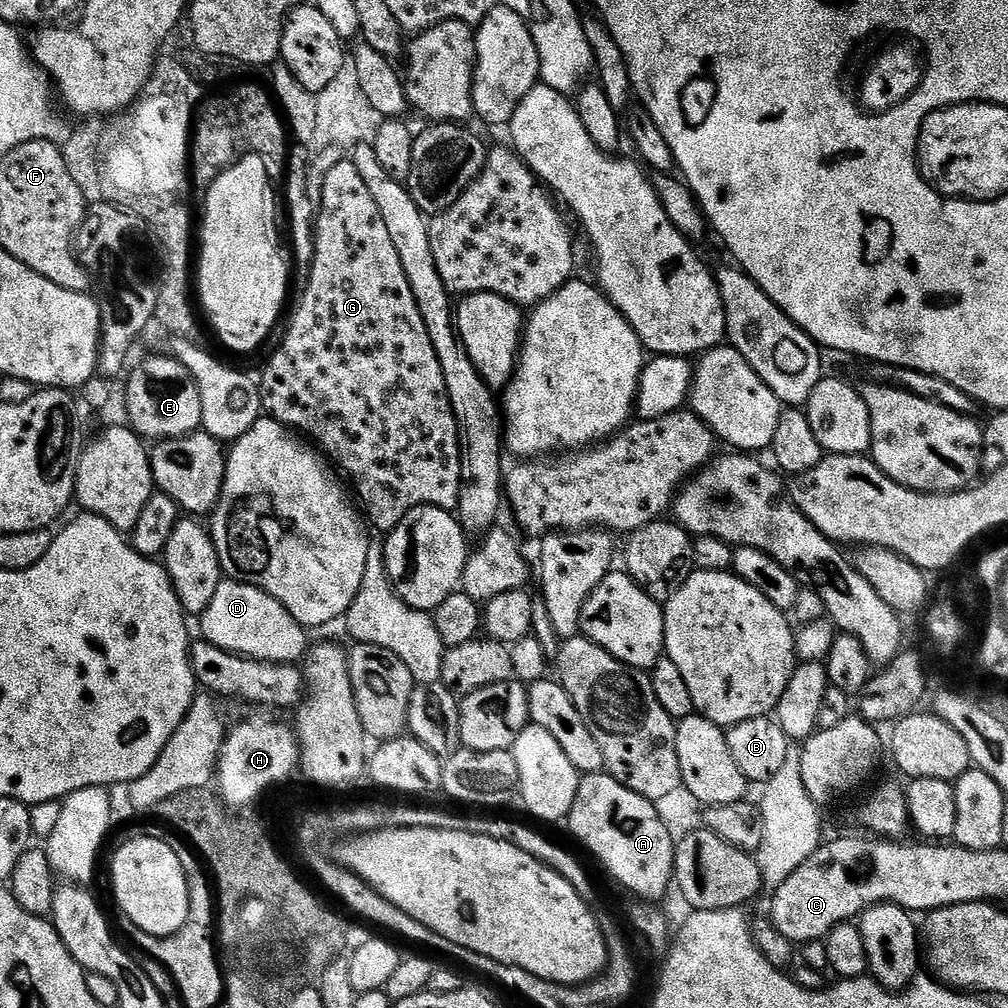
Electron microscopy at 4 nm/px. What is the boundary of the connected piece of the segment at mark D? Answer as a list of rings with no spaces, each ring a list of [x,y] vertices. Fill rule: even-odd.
[[[221,579],[218,594],[214,594],[214,602],[206,606],[204,615],[199,617],[198,624],[204,631],[201,632],[203,639],[209,640],[214,646],[255,660],[269,660],[275,664],[296,664],[305,659],[310,647],[309,633],[280,605],[279,599],[271,596],[263,587],[243,580]]]

